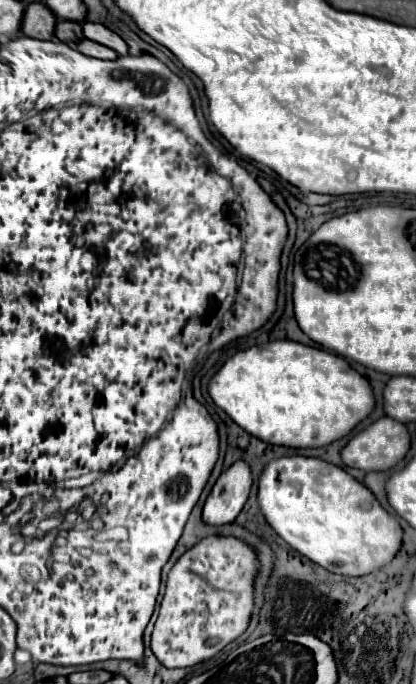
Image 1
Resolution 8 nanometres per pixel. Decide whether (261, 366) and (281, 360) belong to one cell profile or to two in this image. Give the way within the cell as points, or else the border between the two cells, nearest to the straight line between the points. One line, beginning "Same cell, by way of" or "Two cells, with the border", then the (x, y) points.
Same cell, by way of (271, 368)

